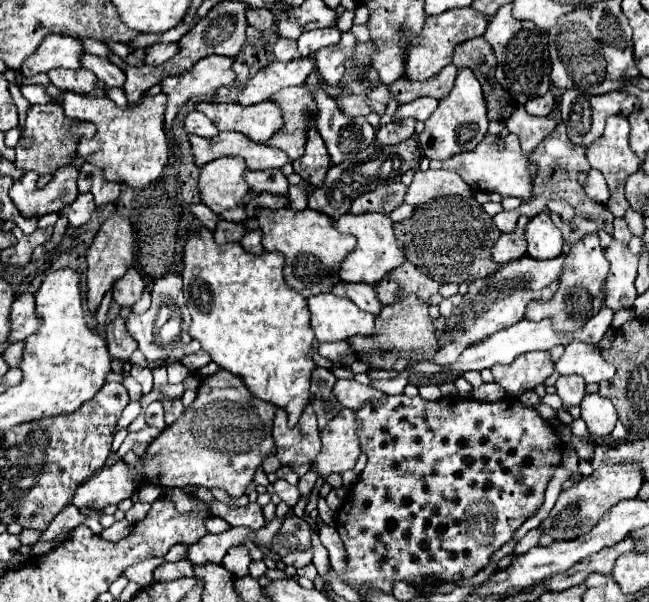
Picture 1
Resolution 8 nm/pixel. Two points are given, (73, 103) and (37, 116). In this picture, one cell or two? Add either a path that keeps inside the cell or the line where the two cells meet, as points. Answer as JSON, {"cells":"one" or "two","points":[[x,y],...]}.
{"cells":"two","points":[[61,104],[64,113],[66,114],[66,117],[72,118],[72,121],[90,122],[97,127],[95,137],[80,139],[77,148],[77,155]]}

